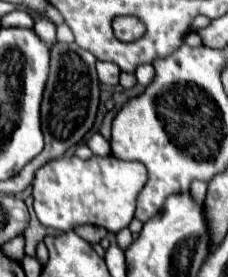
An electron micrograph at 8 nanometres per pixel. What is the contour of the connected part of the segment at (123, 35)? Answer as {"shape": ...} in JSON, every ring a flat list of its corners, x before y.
{"shape":[[118,16,112,22,117,38,122,42,132,42,142,37,145,26,134,16]]}

